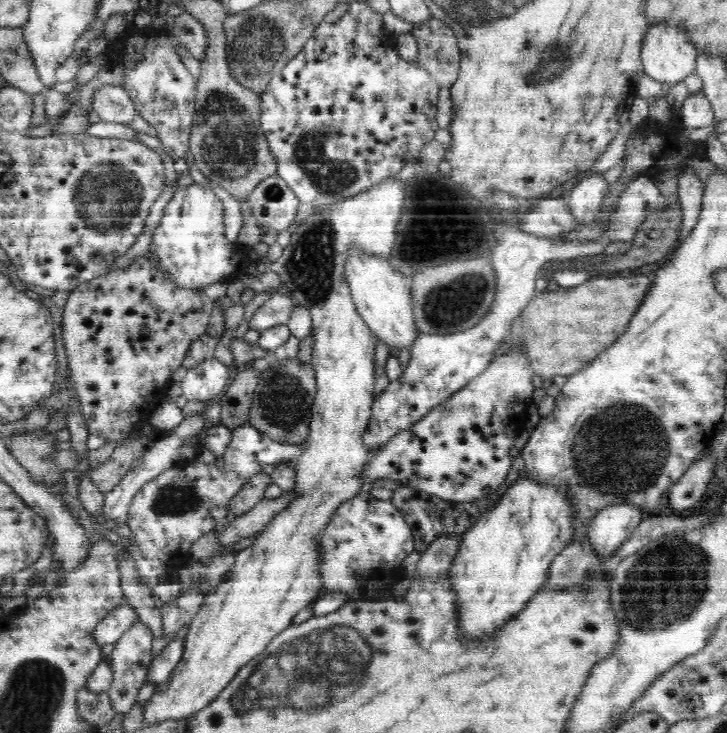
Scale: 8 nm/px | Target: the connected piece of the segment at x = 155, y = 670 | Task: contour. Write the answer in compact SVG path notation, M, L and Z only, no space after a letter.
M172 638L160 654L152 658L147 674L147 682L158 684L168 681L171 674L175 672L176 665L183 658L185 645L185 639Z

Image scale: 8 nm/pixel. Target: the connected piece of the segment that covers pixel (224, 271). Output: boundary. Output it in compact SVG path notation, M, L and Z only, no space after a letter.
M193 183L179 186L166 205L154 238L152 254L160 258L163 270L170 281L181 287L192 287L204 292L204 287L214 282L232 282L248 274L247 266L252 262L248 253L251 248L228 242L225 237L223 202L210 188Z

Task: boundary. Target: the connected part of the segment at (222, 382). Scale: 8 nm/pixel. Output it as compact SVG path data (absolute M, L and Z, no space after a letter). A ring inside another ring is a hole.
M206 357L196 368L190 368L180 383L184 398L188 401L216 401L225 393L233 373L222 362Z

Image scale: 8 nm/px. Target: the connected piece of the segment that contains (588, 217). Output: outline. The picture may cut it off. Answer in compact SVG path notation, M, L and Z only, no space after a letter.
M602 173L590 175L576 183L567 196L570 213L582 225L590 225L599 214L601 202L609 192L608 182L604 182Z

